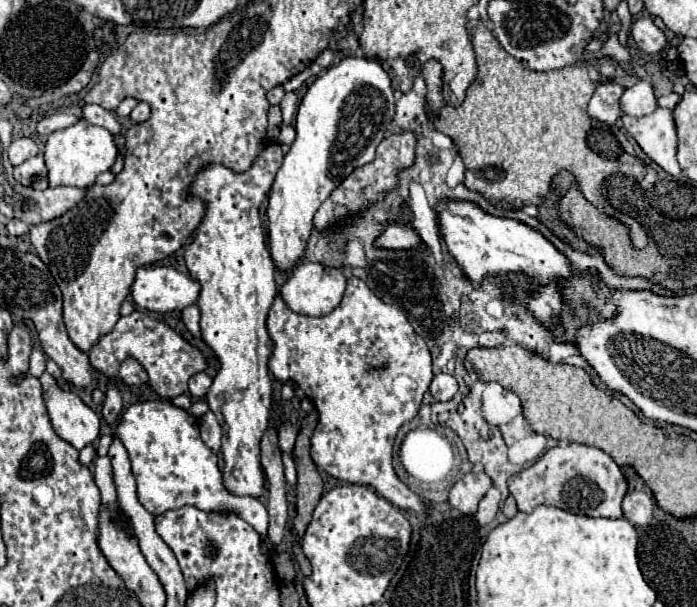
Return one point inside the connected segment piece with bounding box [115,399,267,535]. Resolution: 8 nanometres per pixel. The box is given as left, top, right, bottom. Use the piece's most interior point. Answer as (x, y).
(172, 466)

